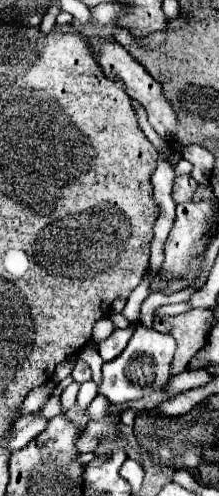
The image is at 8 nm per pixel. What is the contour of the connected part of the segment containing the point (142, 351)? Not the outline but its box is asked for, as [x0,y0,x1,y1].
[98,325,176,405]

